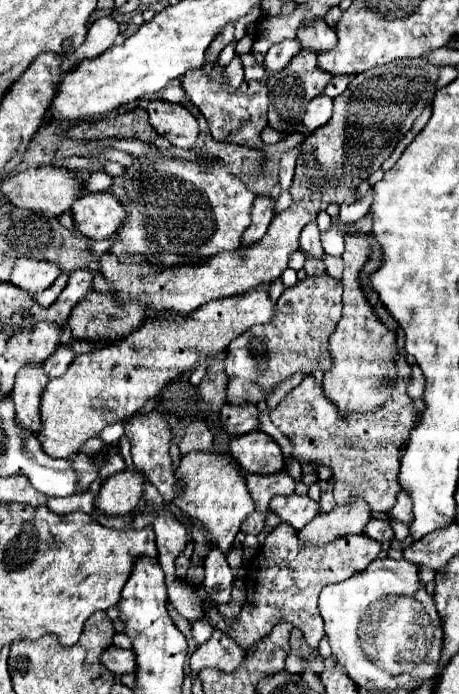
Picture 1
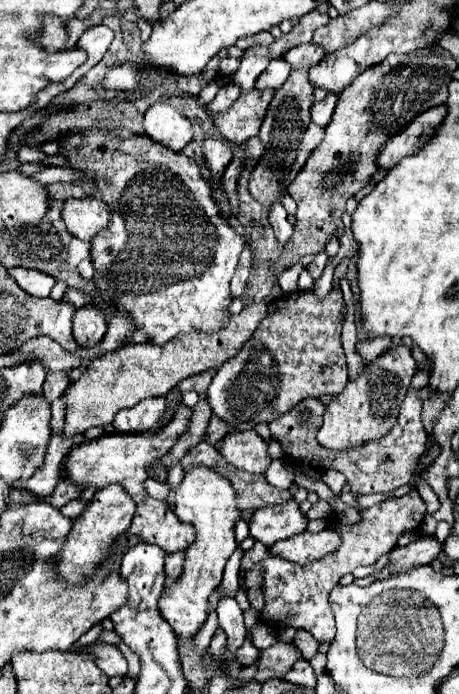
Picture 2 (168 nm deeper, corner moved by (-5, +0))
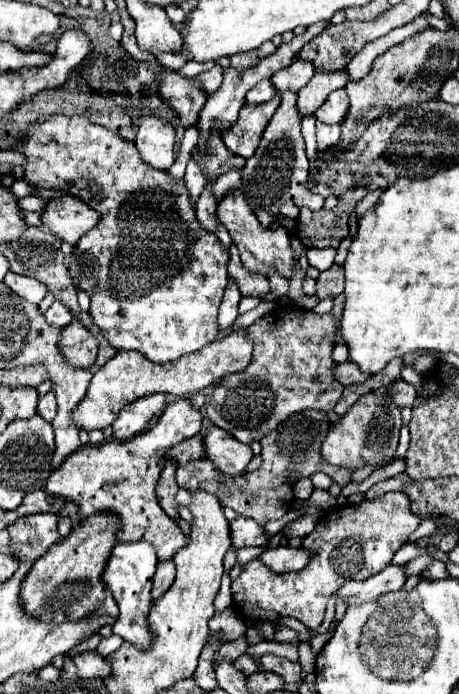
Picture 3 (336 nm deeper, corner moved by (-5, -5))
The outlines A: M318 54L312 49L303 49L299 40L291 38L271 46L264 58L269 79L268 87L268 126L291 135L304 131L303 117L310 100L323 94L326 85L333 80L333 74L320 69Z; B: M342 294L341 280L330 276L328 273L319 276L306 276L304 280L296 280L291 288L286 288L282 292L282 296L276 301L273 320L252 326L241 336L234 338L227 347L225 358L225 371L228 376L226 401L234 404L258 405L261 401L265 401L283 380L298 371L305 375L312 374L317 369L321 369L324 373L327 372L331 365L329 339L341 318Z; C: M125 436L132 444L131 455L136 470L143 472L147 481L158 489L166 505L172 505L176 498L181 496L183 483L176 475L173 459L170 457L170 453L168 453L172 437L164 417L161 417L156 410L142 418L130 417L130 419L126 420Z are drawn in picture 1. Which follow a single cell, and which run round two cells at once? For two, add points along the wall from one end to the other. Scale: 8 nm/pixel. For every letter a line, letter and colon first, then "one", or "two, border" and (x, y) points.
A: two, border (302, 48), (283, 68), (269, 77)
B: one
C: one

